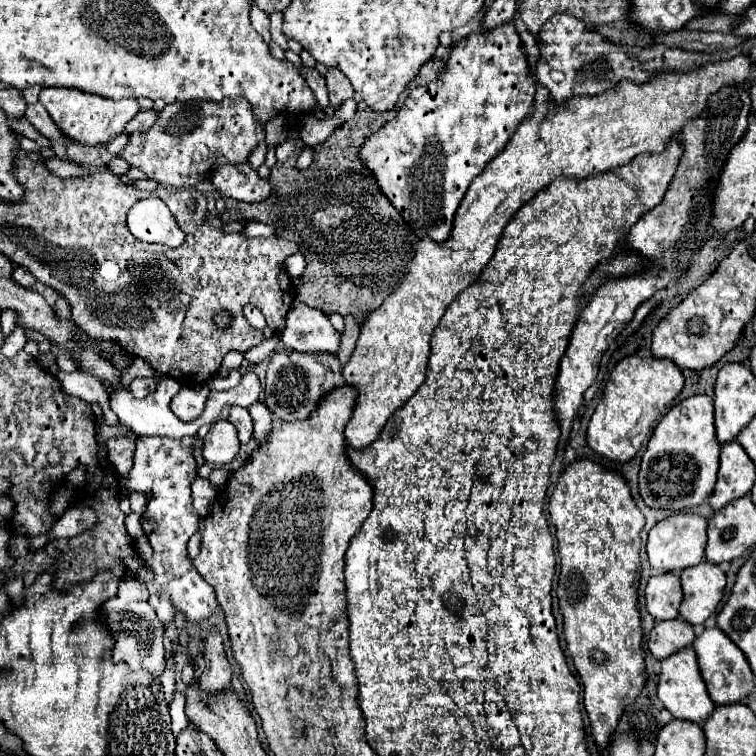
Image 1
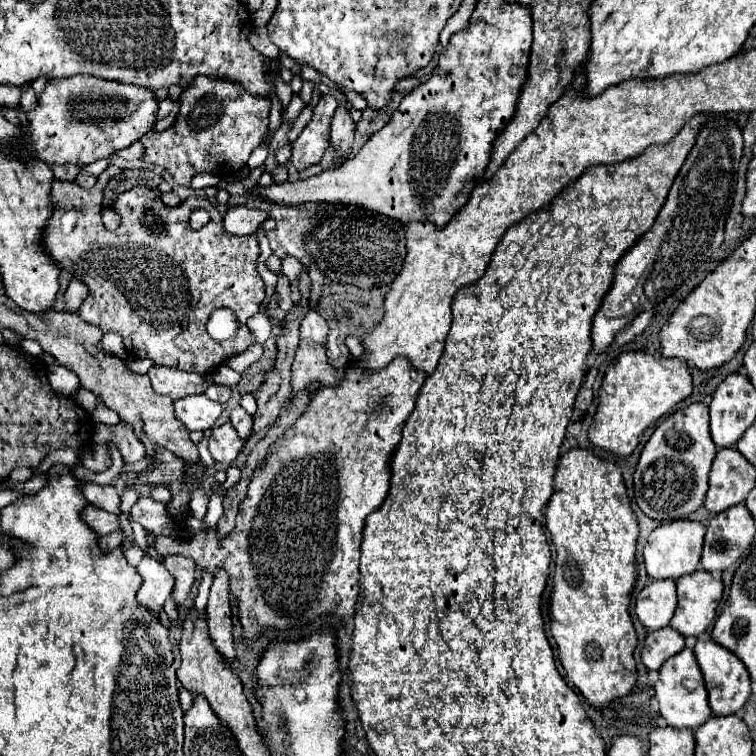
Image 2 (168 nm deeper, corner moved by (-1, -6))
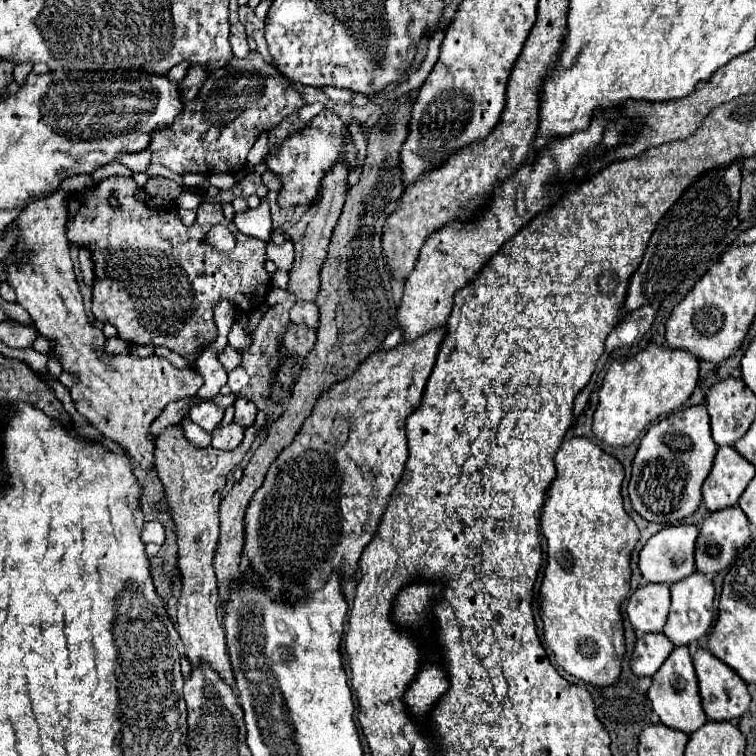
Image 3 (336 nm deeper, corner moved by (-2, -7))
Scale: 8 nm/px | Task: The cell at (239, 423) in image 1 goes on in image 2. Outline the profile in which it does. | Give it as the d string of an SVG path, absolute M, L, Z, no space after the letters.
M234 408L230 414L230 422L240 434L240 438L248 440L248 436L252 434L252 416L244 408Z

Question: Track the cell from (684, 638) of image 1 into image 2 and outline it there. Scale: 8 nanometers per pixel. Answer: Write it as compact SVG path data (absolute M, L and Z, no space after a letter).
M670 626L650 632L644 640L644 648L640 652L642 664L648 670L660 670L660 666L674 654L678 654L684 648L684 636L676 634Z

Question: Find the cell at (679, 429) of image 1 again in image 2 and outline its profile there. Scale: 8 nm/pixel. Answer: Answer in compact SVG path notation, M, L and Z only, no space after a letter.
M698 402L670 414L646 442L636 472L634 472L634 498L638 508L662 522L686 518L696 512L706 498L708 472L716 456L716 446L708 428L708 406Z

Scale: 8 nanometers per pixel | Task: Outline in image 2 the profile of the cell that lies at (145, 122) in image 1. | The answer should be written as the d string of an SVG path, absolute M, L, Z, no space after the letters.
M166 98L160 102L160 110L158 110L158 120L154 124L154 130L162 132L166 128L170 128L176 120L176 114L180 110L180 102L178 100L172 100L172 98Z

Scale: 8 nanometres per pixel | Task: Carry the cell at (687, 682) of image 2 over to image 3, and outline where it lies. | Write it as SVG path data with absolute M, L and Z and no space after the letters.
M675 647L675 651L667 657L667 661L661 665L661 669L651 677L653 683L647 691L647 697L651 699L653 711L661 717L661 723L683 731L687 735L691 735L693 731L697 731L699 727L705 725L707 717L703 715L703 705L701 705L701 695L699 695L699 683L695 677L695 669L691 663L691 655L689 655L689 647Z

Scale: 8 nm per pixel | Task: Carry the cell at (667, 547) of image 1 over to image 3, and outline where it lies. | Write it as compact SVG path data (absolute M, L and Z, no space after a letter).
M671 525L655 533L639 553L639 569L649 583L675 583L695 571L695 543L699 527L697 525Z

